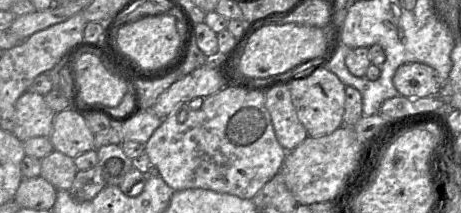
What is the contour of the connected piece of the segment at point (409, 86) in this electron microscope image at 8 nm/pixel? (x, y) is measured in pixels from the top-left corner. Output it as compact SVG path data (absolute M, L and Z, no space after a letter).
M420 62L401 65L393 83L399 94L407 98L428 97L445 90L436 70Z

